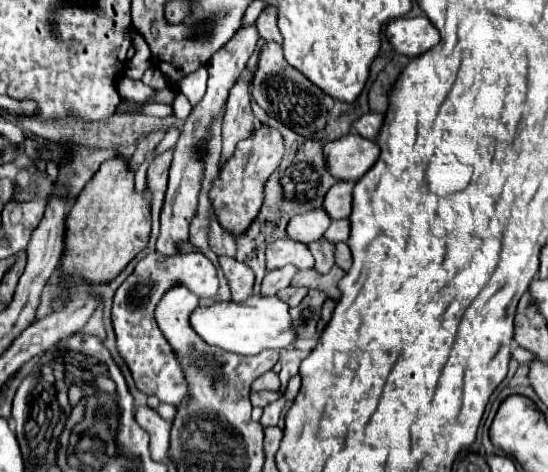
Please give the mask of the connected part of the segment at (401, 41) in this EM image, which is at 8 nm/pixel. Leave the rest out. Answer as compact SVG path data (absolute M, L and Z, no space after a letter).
M425 17L395 19L387 25L385 35L395 53L407 57L419 57L439 43L439 31Z

